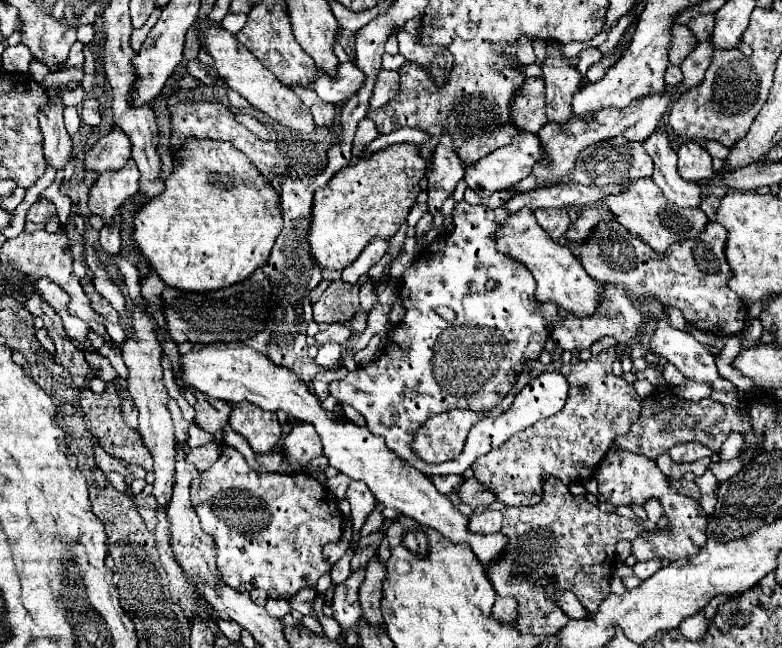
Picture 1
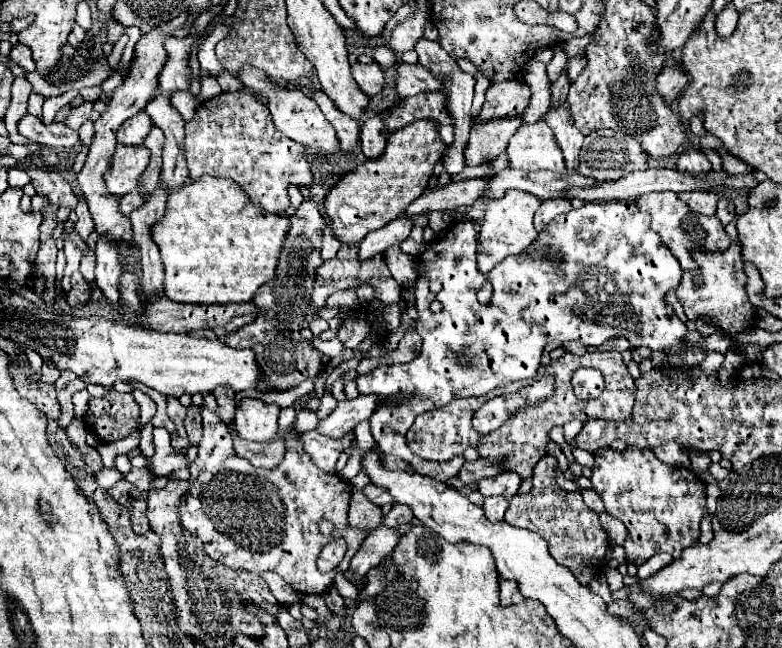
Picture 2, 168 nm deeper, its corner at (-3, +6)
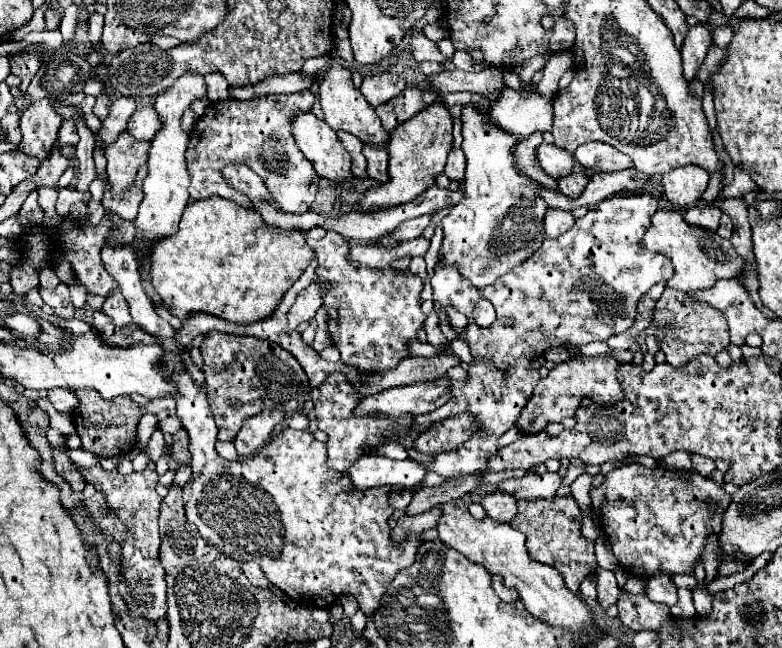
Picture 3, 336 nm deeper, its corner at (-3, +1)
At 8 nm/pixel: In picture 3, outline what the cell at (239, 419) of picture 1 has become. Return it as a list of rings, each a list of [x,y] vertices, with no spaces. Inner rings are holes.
[[[269,410],[245,419],[243,427],[239,429],[237,437],[233,439],[233,445],[235,445],[237,453],[245,455],[245,457],[257,453],[267,443],[267,439],[271,437],[273,427],[281,423],[284,417],[285,414],[282,411]]]

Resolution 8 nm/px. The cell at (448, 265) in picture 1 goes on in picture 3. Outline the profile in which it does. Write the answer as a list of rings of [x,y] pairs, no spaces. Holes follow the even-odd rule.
[[[617,195],[605,199],[597,203],[597,207],[591,207],[585,217],[577,219],[567,233],[557,239],[545,239],[529,259],[485,289],[473,287],[469,279],[457,271],[457,265],[437,265],[431,277],[435,313],[447,313],[447,305],[453,305],[469,317],[469,325],[457,335],[469,345],[473,361],[469,363],[465,381],[451,381],[451,397],[441,409],[415,417],[405,437],[395,431],[389,441],[401,443],[413,461],[443,477],[457,479],[461,475],[481,473],[485,463],[497,453],[497,439],[513,427],[521,407],[541,379],[533,361],[551,347],[607,341],[627,331],[637,317],[639,299],[655,283],[675,275],[667,255],[653,253],[643,245],[643,233],[655,209],[657,199],[651,195]],[[479,297],[487,297],[497,309],[497,319],[489,327],[479,327],[471,317]],[[463,411],[477,415],[481,423],[481,431],[473,435],[465,447],[435,457],[411,451],[411,441],[429,423]]]

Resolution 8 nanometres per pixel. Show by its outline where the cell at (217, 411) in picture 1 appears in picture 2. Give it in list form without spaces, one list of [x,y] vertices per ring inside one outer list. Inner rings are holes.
[[[191,408],[183,420],[187,438],[189,438],[189,446],[197,446],[201,440],[201,414],[199,414],[199,410],[201,408]]]

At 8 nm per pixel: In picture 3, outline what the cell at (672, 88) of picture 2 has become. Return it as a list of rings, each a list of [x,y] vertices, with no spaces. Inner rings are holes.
[[[699,23],[689,29],[683,47],[681,47],[681,57],[683,57],[683,77],[691,83],[697,77],[697,71],[707,55],[707,49],[711,45],[711,35],[705,31],[705,27]]]

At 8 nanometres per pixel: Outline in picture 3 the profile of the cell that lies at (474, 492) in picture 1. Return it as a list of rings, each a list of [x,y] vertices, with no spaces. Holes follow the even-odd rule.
[[[545,473],[545,475],[525,475],[521,479],[505,479],[497,485],[499,491],[513,495],[515,499],[539,499],[539,497],[555,497],[561,485],[561,475]]]

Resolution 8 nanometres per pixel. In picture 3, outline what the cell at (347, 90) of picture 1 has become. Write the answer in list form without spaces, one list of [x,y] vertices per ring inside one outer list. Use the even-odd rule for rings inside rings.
[[[381,73],[381,75],[369,75],[361,83],[361,93],[365,99],[377,107],[385,101],[397,97],[405,89],[405,79],[395,73]]]

